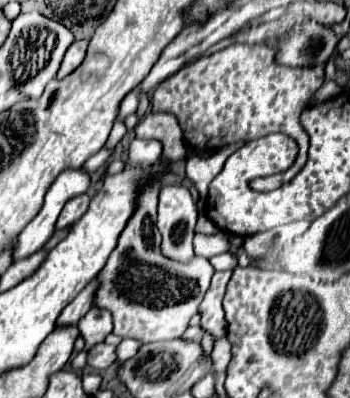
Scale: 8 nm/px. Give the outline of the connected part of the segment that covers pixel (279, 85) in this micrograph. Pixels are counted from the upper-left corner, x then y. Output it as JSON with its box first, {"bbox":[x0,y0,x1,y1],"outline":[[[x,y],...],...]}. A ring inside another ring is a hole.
{"bbox":[151,44,323,192],"outline":[[[231,44],[221,52],[201,56],[183,66],[171,78],[163,80],[151,98],[151,112],[175,114],[187,144],[199,152],[213,152],[273,132],[291,136],[299,146],[293,166],[275,176],[255,178],[251,186],[259,192],[283,186],[305,166],[309,136],[299,124],[299,116],[307,108],[309,98],[323,86],[323,66],[287,68],[265,60],[263,46]]]}

